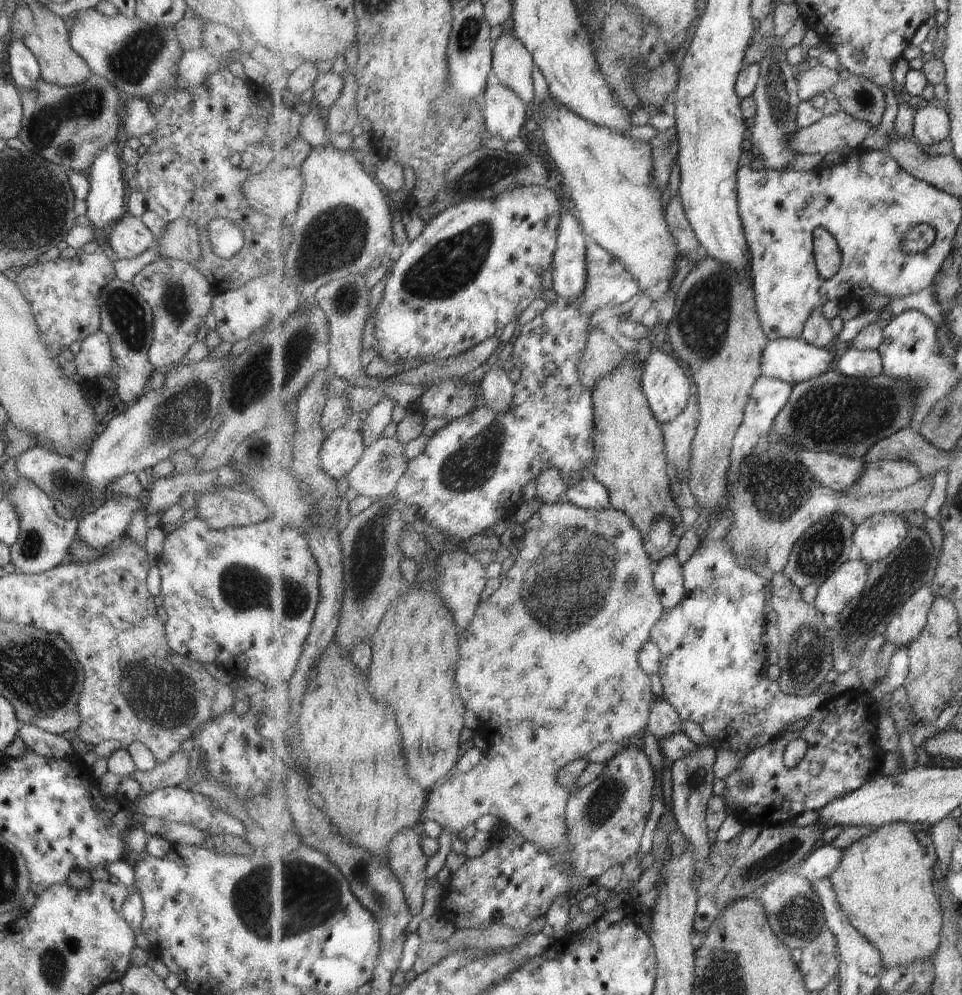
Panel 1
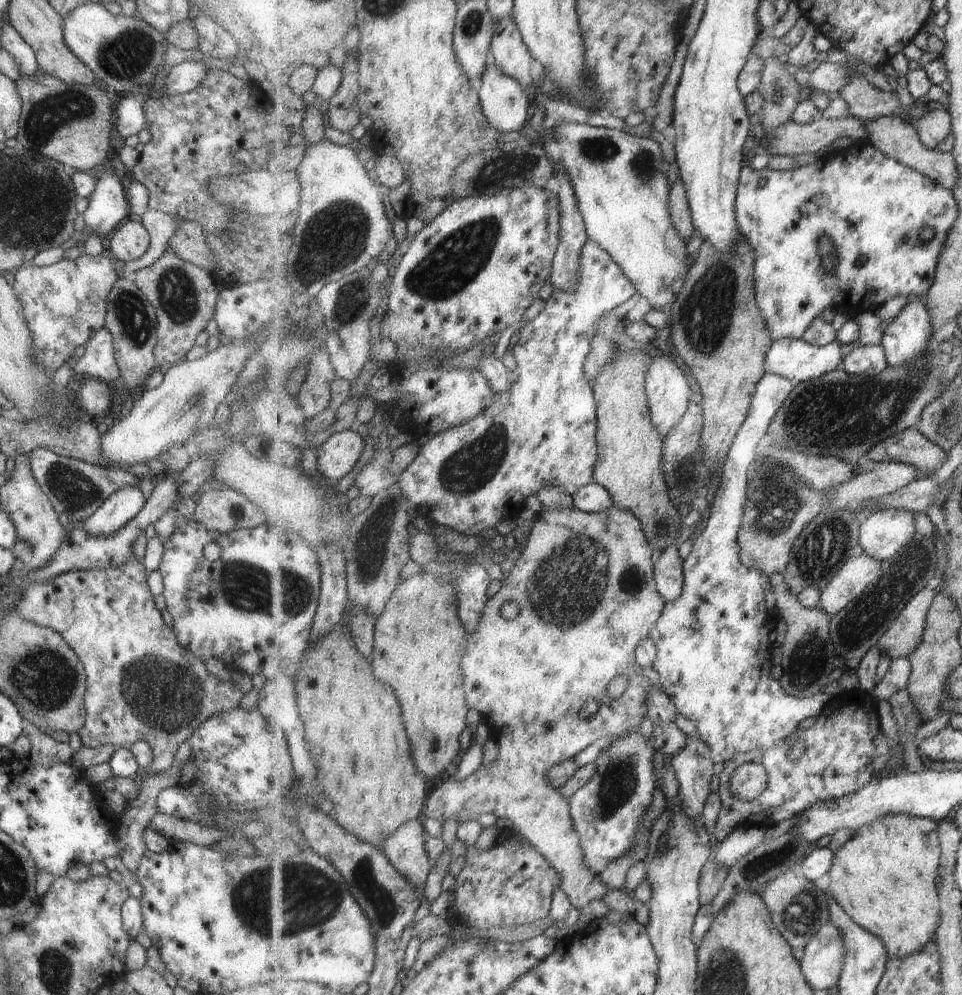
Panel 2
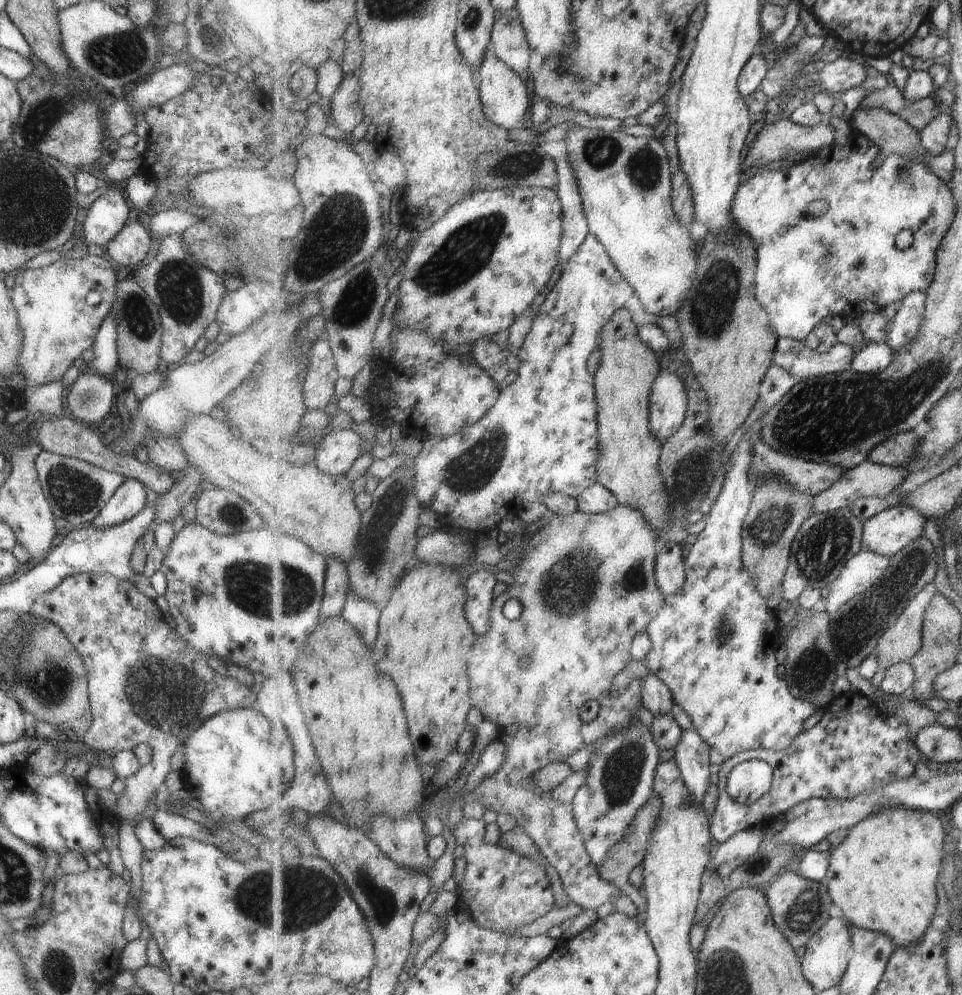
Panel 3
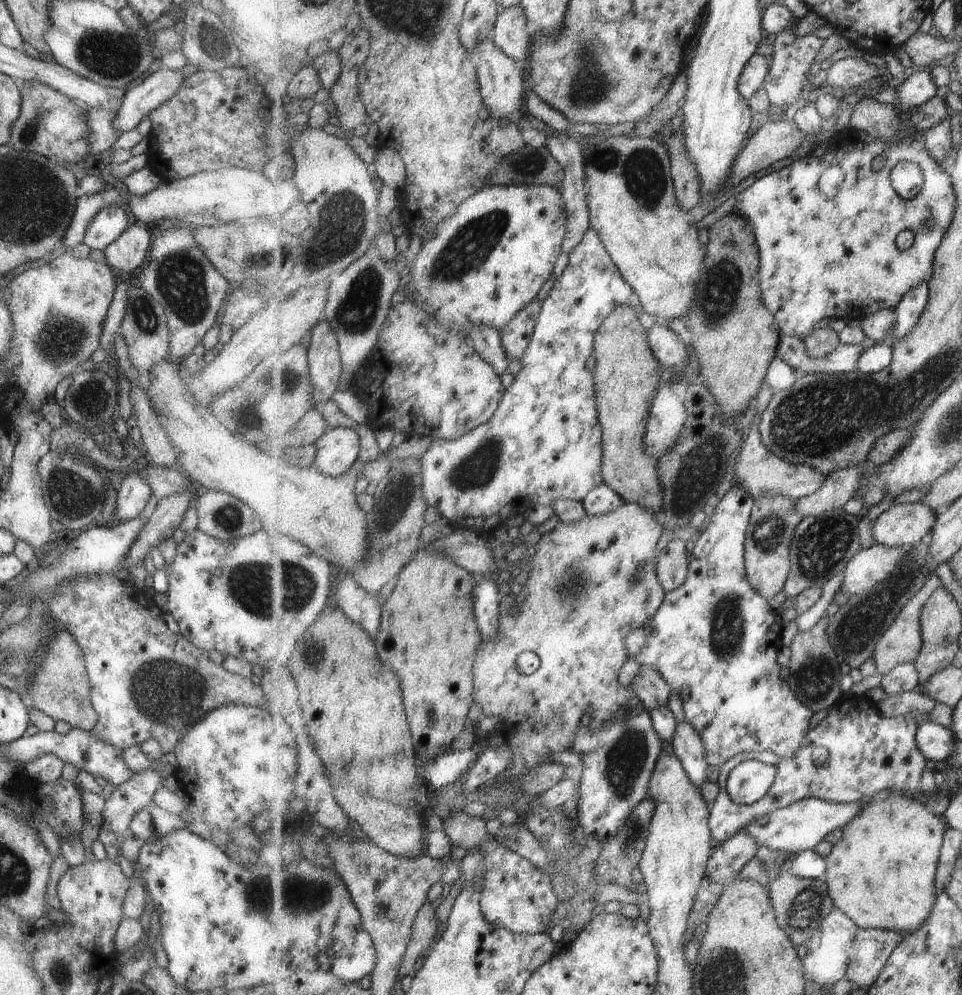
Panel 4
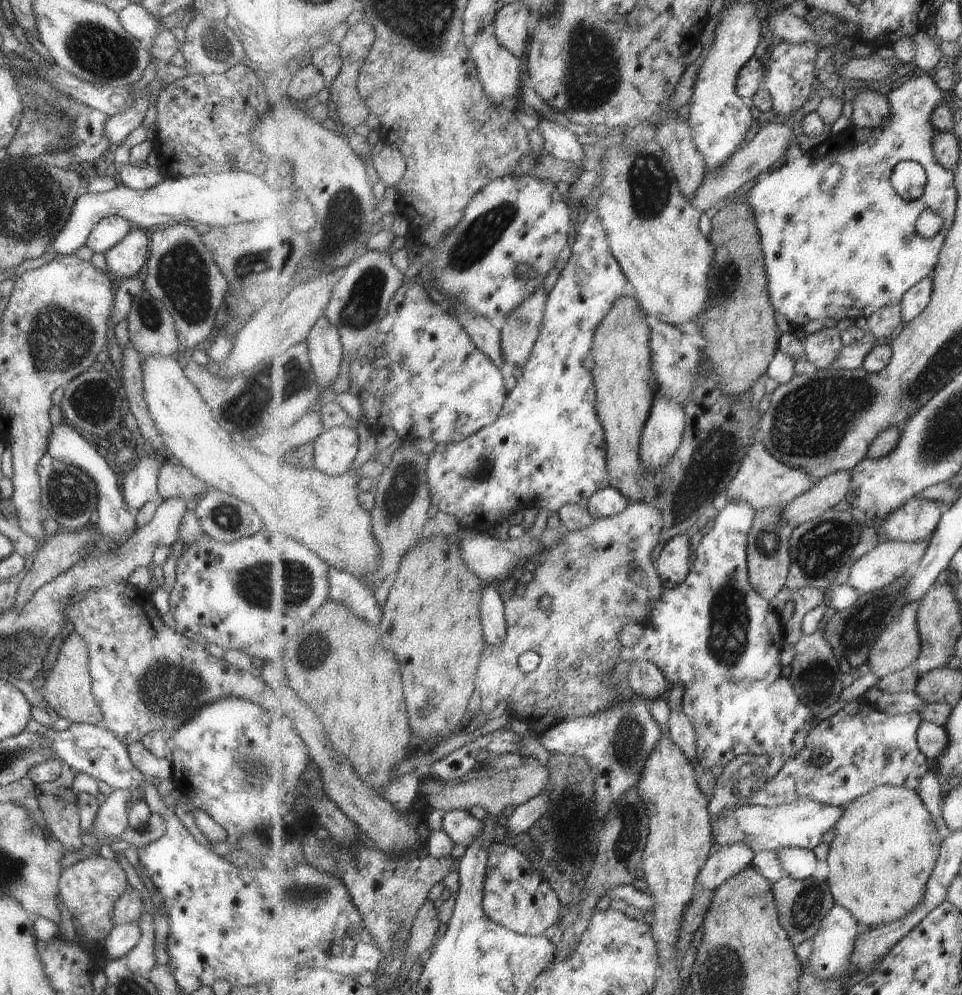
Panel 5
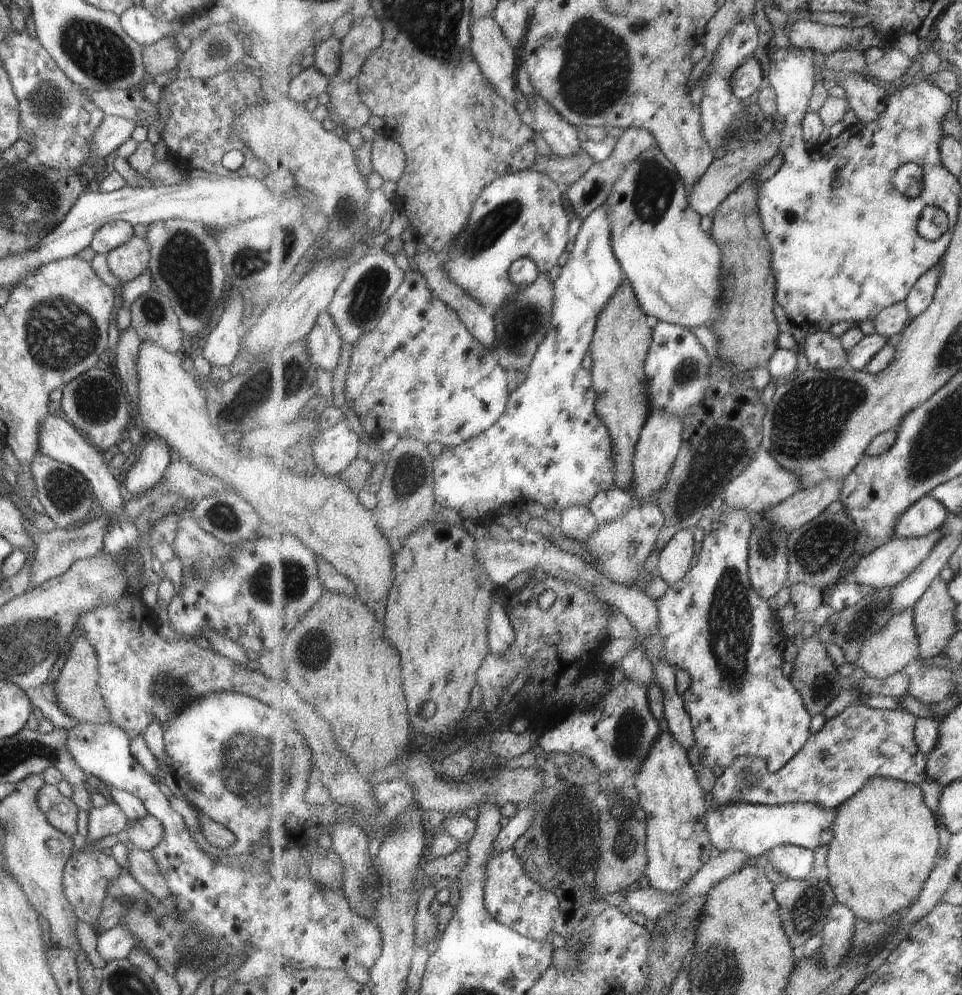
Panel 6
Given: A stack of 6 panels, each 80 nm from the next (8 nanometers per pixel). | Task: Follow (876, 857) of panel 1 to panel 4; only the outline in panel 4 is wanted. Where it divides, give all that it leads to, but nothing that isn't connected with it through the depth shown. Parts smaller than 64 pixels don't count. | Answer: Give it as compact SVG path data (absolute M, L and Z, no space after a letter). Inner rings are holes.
M882 790L843 827L843 834L826 857L826 883L837 908L845 911L861 929L899 931L904 938L919 930L938 898L934 887L946 831L943 820L931 813L930 806L903 792Z

